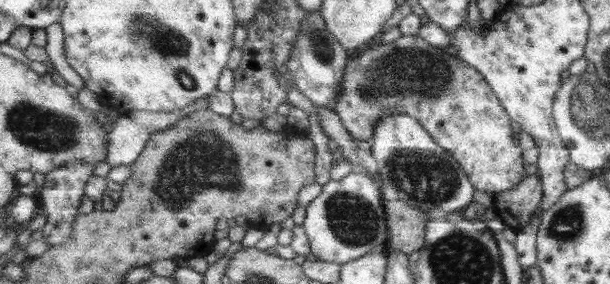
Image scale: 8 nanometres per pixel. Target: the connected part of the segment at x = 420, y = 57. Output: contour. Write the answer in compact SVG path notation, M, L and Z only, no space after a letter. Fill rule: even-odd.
M401 34L394 42L366 48L346 62L341 78L341 90L334 98L331 110L338 115L342 126L354 141L370 141L377 120L386 115L411 116L440 148L454 157L474 190L499 193L514 188L525 177L518 130L482 75L457 56L448 55L442 49L424 42L420 36ZM402 92L410 92L416 98L408 96L408 104L404 104L405 95Z

